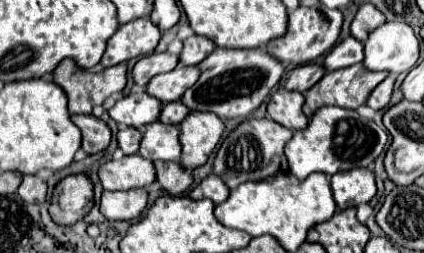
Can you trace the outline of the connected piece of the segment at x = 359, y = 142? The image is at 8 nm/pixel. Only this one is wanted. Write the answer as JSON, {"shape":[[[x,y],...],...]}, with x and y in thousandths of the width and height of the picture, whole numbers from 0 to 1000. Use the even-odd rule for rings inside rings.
{"shape":[[[762,419],[733,458],[724,506],[700,514],[691,530],[691,545],[672,577],[672,617],[682,640],[682,672],[705,711],[719,711],[738,680],[785,696],[800,672],[866,664],[903,601],[908,561],[913,561],[908,506],[889,498],[880,474],[847,458],[837,435]]]}

